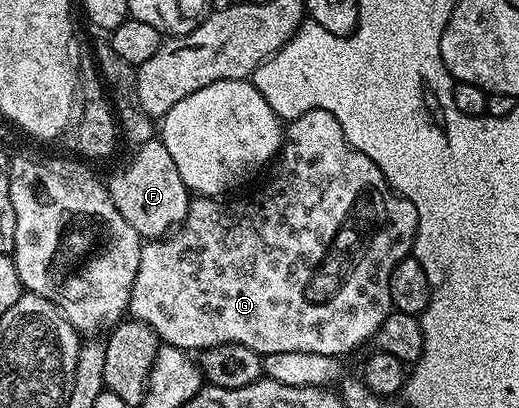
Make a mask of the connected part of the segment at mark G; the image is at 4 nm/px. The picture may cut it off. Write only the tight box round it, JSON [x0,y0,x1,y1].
[128,110,417,356]

